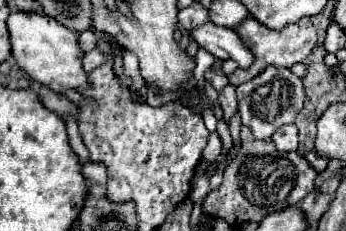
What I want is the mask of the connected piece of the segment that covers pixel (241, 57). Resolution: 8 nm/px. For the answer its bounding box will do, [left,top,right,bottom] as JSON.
[188,24,252,68]

